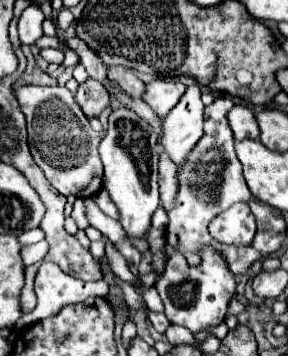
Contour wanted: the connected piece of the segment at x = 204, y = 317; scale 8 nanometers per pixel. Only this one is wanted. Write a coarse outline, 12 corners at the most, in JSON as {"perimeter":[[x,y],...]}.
{"perimeter":[[171,245],[155,289],[167,319],[199,333],[223,323],[233,273],[201,251],[189,267]]}

